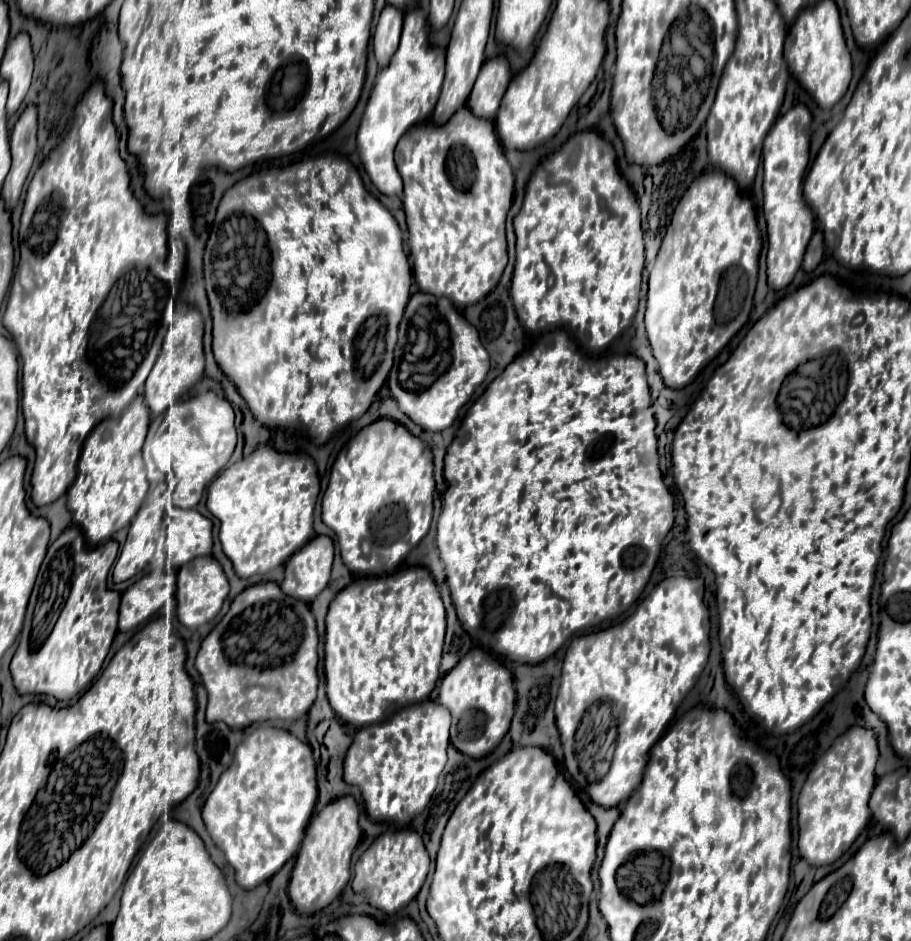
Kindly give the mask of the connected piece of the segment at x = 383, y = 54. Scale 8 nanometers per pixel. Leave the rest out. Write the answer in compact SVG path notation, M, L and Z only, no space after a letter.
M392 5L384 7L376 33L374 33L374 55L376 55L378 67L384 67L384 63L390 63L392 55L396 53L396 47L400 43L402 19L404 19L404 15L400 9L396 9Z

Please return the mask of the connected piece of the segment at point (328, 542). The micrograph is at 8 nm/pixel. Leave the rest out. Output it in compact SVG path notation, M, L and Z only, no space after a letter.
M326 535L314 537L300 551L296 551L296 555L292 555L292 559L288 559L288 563L284 565L286 579L282 583L282 591L286 595L292 595L294 599L310 603L328 587L332 559L332 539Z

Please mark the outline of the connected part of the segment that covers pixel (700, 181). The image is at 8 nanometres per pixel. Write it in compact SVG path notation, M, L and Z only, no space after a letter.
M708 171L698 177L680 199L658 259L649 274L646 331L666 387L682 389L692 383L696 375L714 361L730 339L748 323L750 311L754 309L752 297L756 291L760 249L762 243L754 207L746 195L740 195L736 181L720 171Z

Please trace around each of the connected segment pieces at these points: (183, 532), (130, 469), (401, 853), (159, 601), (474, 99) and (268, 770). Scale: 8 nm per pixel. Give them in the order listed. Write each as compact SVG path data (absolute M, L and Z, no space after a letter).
M168 507L164 513L164 521L162 521L164 533L166 533L166 569L180 569L182 565L190 563L196 557L206 557L212 555L212 523L200 515L196 509L178 509L178 507Z
M136 397L116 421L100 423L84 441L78 477L68 491L68 511L72 513L72 521L82 527L86 541L92 547L110 541L116 531L130 525L146 499L148 479L142 461L142 445L148 425L150 411L144 405L144 399Z
M388 831L382 837L378 837L356 863L352 889L356 893L364 893L372 907L384 911L386 915L394 915L420 893L428 869L430 857L416 831Z
M152 571L150 575L136 581L124 595L120 603L118 629L130 631L142 625L150 615L164 607L166 601L176 595L176 579L166 577L164 571Z
M496 57L484 63L468 101L470 111L494 123L504 91L508 89L508 83L510 83L510 71L508 61L504 57Z
M258 727L244 737L232 765L222 773L202 809L208 833L234 867L240 887L254 889L270 881L298 855L316 799L316 767L310 745L272 727Z

